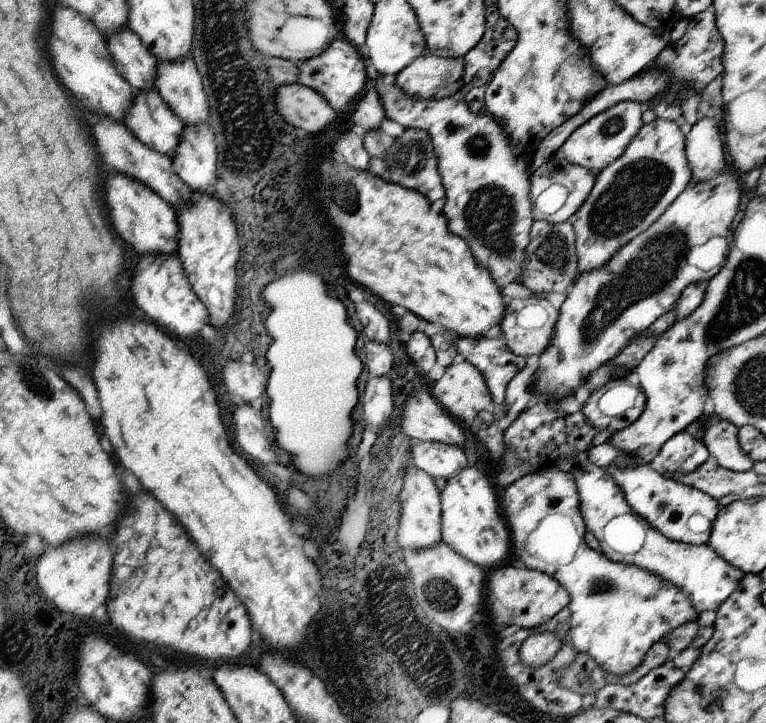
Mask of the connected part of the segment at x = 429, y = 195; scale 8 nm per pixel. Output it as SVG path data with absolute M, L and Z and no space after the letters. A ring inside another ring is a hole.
M405 128L403 134L397 136L397 140L393 140L389 150L385 152L383 162L385 162L385 182L421 192L429 200L429 204L439 198L445 198L445 188L441 182L441 174L437 170L437 156L433 150L433 140L425 130Z

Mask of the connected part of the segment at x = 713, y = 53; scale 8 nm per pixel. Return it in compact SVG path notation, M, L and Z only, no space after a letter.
M709 6L705 12L701 12L699 16L689 18L689 26L687 32L683 34L681 40L671 42L671 48L667 54L659 56L649 68L655 70L665 70L665 74L671 74L673 84L669 86L669 90L665 92L665 96L661 96L659 100L651 100L649 108L655 112L657 118L663 120L673 120L675 124L683 126L685 124L685 116L681 110L681 102L679 102L679 90L689 90L691 92L701 92L711 80L715 80L721 72L723 72L723 64L721 64L721 54L723 54L723 38L717 32L715 26L715 16L713 16L713 6Z

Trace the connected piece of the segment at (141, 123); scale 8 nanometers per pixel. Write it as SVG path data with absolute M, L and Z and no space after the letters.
M133 90L133 94L135 104L129 110L129 116L123 122L123 126L137 140L141 140L141 144L169 156L171 160L173 152L177 152L181 144L181 136L185 134L181 118L165 104L165 100L157 90L155 92Z

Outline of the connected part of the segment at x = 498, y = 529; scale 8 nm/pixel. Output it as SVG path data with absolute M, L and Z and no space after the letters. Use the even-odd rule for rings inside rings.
M465 466L461 472L457 472L457 476L447 478L445 488L441 490L441 542L447 542L455 552L465 556L479 568L487 568L487 572L501 568L511 550L511 532L501 506L497 506L497 496L491 488L493 486L485 480L483 474L479 474L475 468Z

